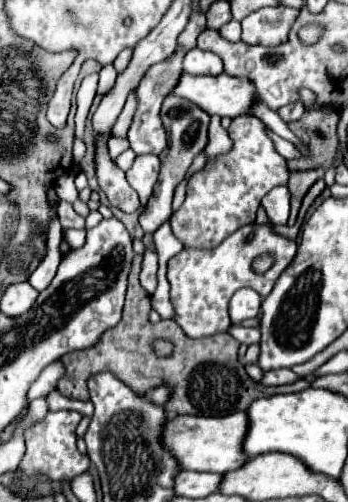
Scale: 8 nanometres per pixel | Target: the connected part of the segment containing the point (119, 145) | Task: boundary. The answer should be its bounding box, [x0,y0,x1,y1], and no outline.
[108,136,130,161]

